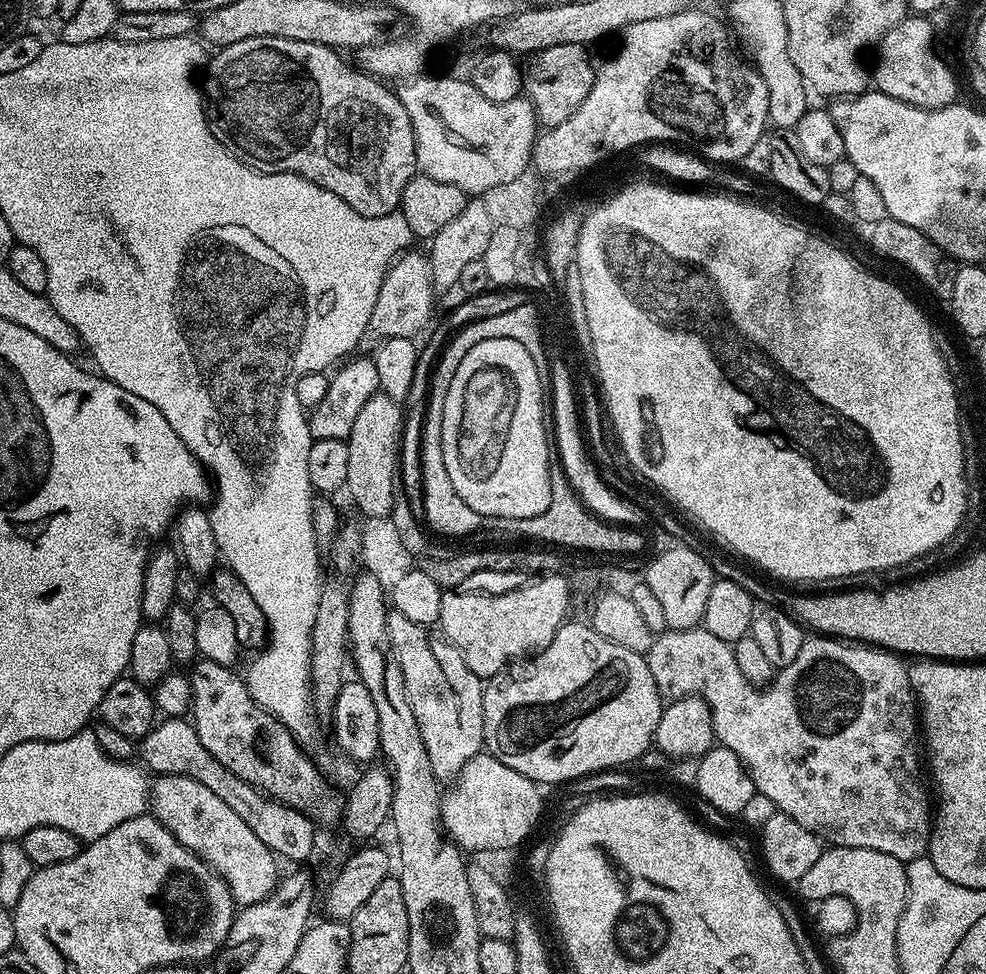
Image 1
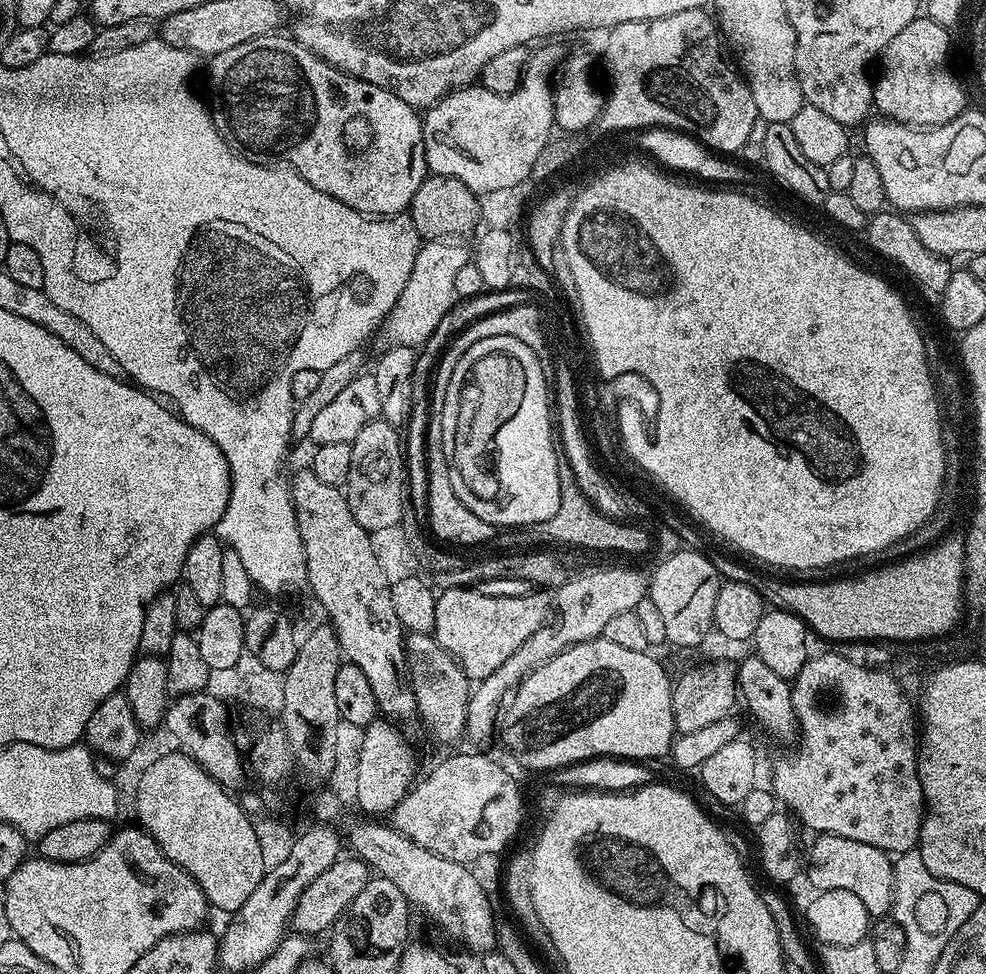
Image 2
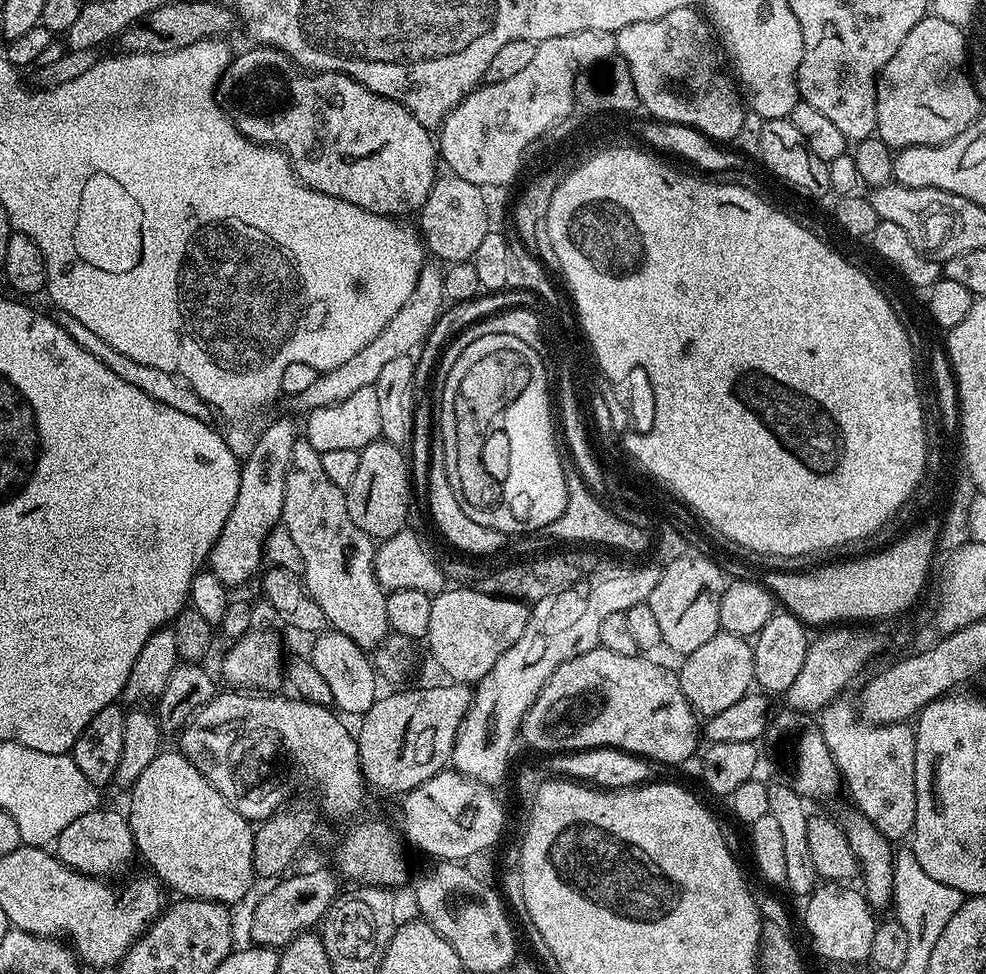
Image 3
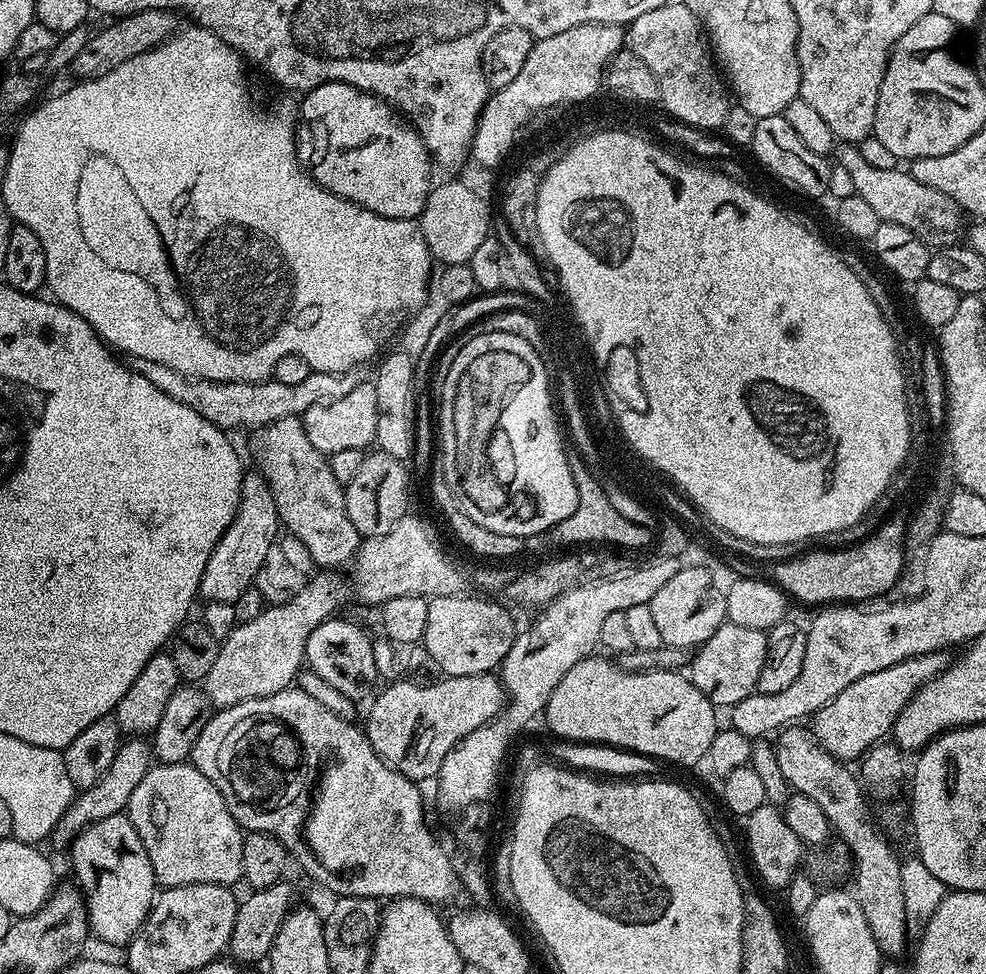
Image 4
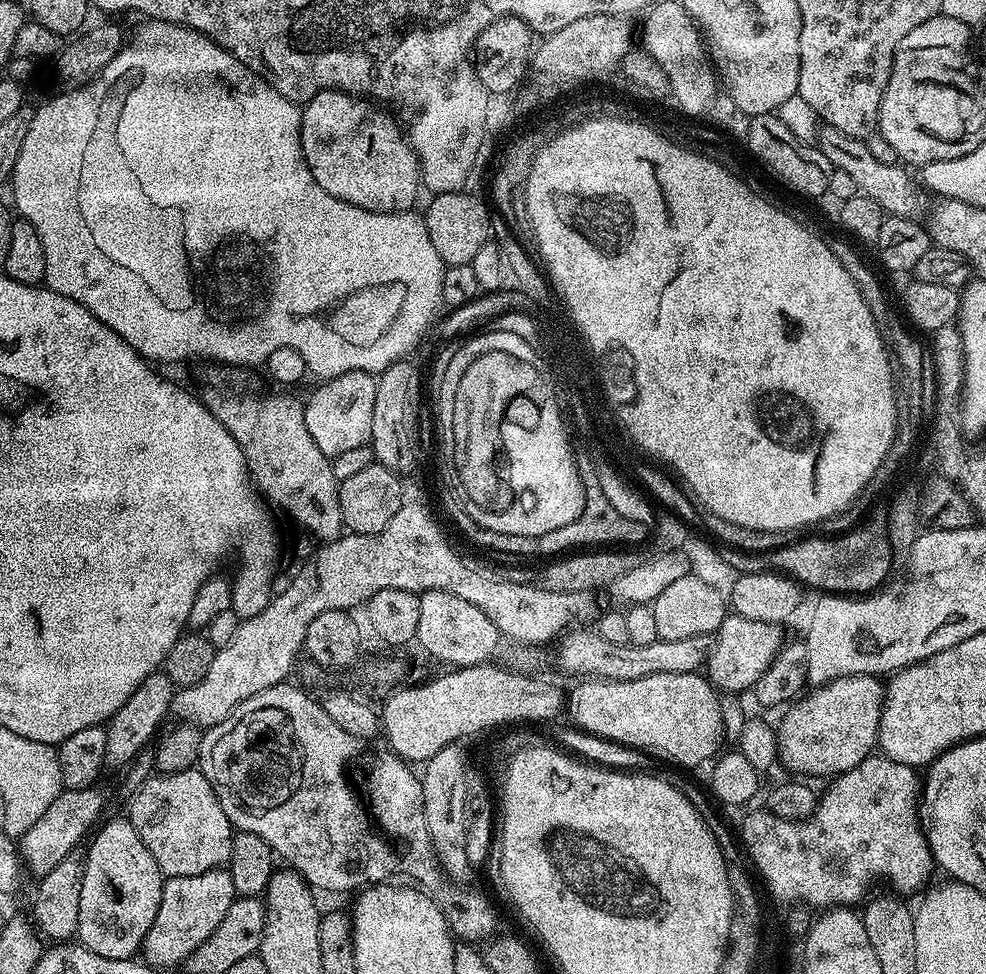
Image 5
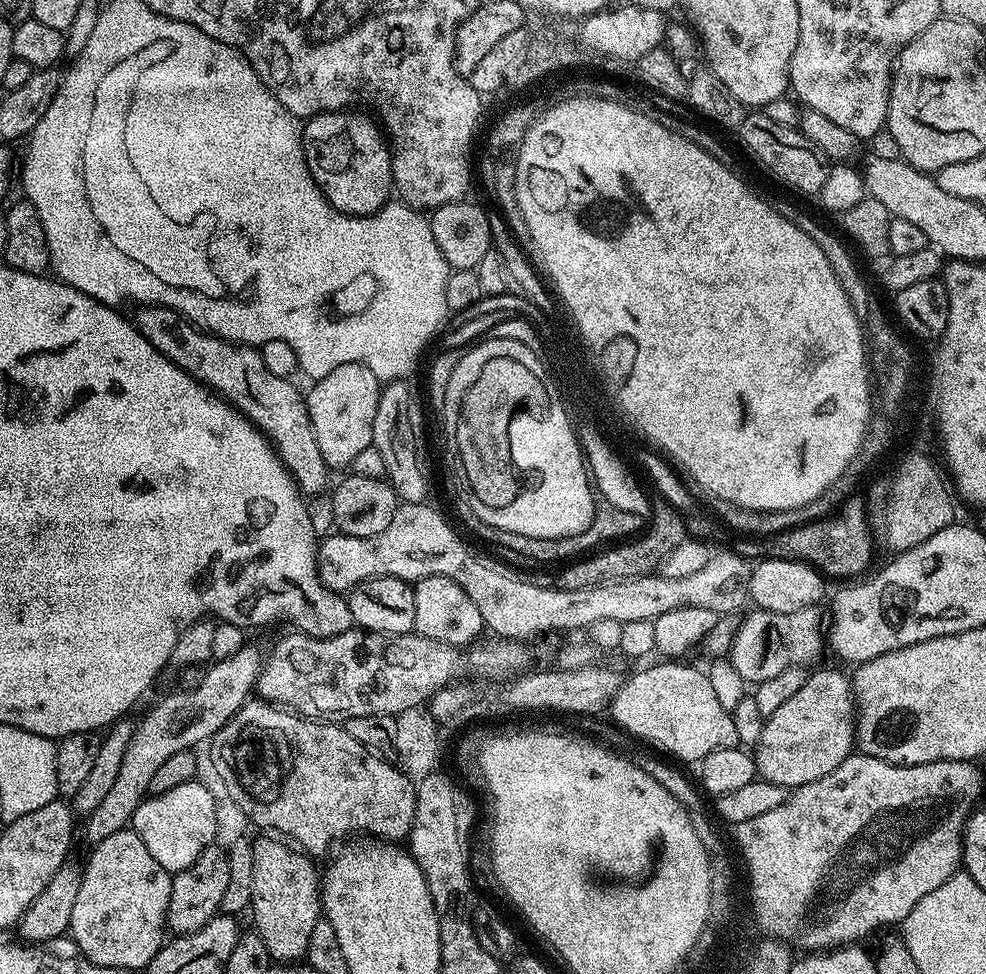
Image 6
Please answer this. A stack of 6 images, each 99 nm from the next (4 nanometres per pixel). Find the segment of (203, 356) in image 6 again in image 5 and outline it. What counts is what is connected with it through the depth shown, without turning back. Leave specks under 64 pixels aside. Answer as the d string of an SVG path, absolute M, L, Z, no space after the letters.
M217 362L207 367L204 389L198 392L198 399L222 426L226 426L234 442L238 442L257 489L269 501L274 500L290 519L297 520L305 528L301 529L317 541L337 539L344 522L340 509L340 481L334 478L330 457L318 450L314 438L310 438L310 430L306 430L303 403L287 396L284 390L252 392L256 388L256 376L252 373L255 371L247 367Z

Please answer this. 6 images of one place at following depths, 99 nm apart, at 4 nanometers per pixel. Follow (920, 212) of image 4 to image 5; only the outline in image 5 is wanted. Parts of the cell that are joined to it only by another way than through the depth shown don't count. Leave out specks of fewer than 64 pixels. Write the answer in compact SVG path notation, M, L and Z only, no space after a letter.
M824 124L820 129L818 147L822 154L826 154L835 171L850 174L850 178L854 178L854 186L859 195L874 198L874 202L878 202L878 206L882 206L887 215L911 217L915 213L912 211L916 208L916 190L908 177L907 167L899 163L878 162L861 137L842 134L842 130L829 124Z

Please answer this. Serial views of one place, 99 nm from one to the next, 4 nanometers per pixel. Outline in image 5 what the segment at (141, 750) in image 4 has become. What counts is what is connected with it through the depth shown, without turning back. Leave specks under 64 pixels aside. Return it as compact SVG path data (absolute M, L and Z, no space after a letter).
M93 786L62 790L58 798L50 802L46 814L42 814L42 818L38 818L38 822L34 822L30 830L26 830L26 834L19 841L18 851L22 857L23 867L27 871L29 868L34 874L33 877L39 878L50 874L50 870L54 870L54 866L58 866L58 862L62 862L66 854L81 847L80 839L87 834L88 828L97 827L96 819L104 808L104 796L98 789L99 787Z

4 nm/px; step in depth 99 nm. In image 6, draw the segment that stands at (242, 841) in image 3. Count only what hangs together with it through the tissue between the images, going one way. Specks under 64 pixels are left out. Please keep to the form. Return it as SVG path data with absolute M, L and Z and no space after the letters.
M199 779L174 786L174 790L149 795L134 810L131 831L142 838L154 862L173 874L189 868L200 854L213 847L216 840L216 800Z

